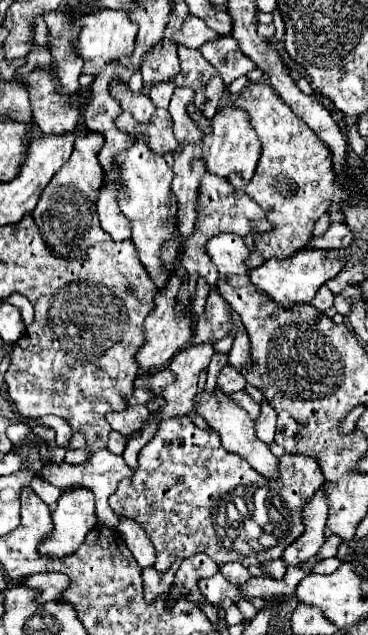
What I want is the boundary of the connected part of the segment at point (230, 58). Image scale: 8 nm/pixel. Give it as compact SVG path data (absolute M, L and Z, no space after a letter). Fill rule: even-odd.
M222 36L218 40L206 42L199 50L216 70L220 70L220 76L224 76L224 84L230 84L234 78L240 78L256 68L252 62L248 62L232 36Z

